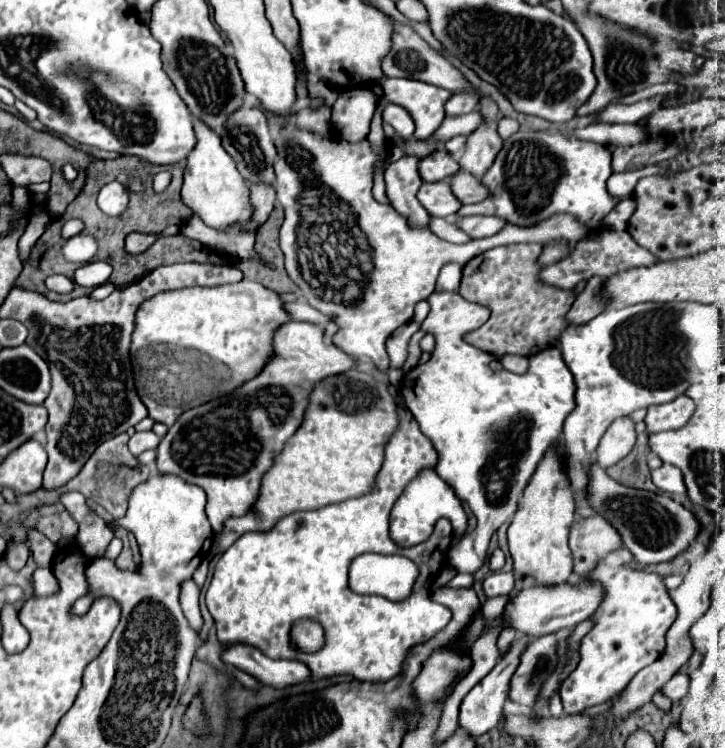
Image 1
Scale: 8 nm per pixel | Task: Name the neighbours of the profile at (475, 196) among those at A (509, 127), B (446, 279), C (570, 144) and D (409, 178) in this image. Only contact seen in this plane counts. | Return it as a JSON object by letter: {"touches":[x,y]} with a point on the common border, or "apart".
{"A":"apart","B":"apart","C":{"touches":[485,198]},"D":"apart"}

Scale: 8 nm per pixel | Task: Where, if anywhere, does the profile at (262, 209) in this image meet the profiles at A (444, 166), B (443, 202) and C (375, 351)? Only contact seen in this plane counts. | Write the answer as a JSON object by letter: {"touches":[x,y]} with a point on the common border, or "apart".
{"A":"apart","B":"apart","C":{"touches":[275,194]}}

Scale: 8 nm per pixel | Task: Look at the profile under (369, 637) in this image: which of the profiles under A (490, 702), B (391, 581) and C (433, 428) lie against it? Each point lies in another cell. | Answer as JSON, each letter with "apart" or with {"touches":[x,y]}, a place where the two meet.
{"A":"apart","B":{"touches":[375,594]},"C":{"touches":[422,432]}}

